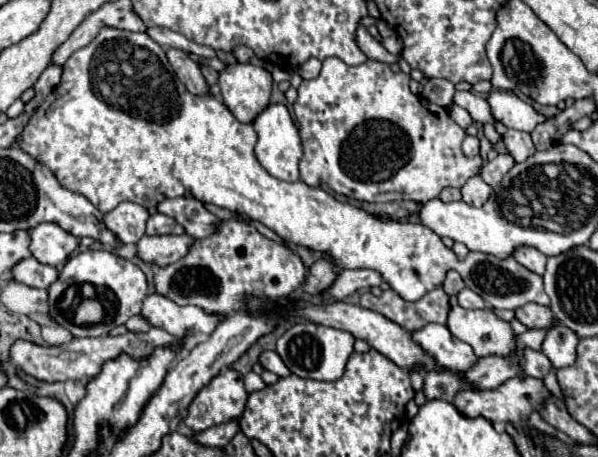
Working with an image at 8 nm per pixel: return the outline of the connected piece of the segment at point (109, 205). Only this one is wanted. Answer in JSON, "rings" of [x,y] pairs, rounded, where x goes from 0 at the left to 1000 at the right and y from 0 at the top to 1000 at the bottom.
{"rings":[[[174,59],[161,85],[120,116],[107,142],[107,168],[87,199],[87,217],[77,217],[54,247],[43,282],[27,309],[40,335],[77,361],[107,414],[147,431],[171,466],[187,462],[204,440],[221,440],[251,457],[274,435],[324,431],[338,444],[355,444],[435,484],[475,527],[548,554],[565,589],[625,589],[676,659],[706,654],[716,637],[742,619],[749,589],[759,589],[769,597],[776,624],[799,641],[823,676],[866,676],[886,659],[920,667],[906,606],[866,580],[856,558],[833,567],[826,558],[786,549],[776,567],[766,567],[722,501],[702,488],[669,488],[645,470],[622,470],[595,449],[559,435],[538,409],[518,409],[508,396],[482,400],[455,387],[431,357],[421,326],[425,313],[425,278],[418,269],[401,269],[368,217],[355,208],[331,212],[311,199],[284,147],[278,112],[261,90],[244,72],[191,59]]]}

